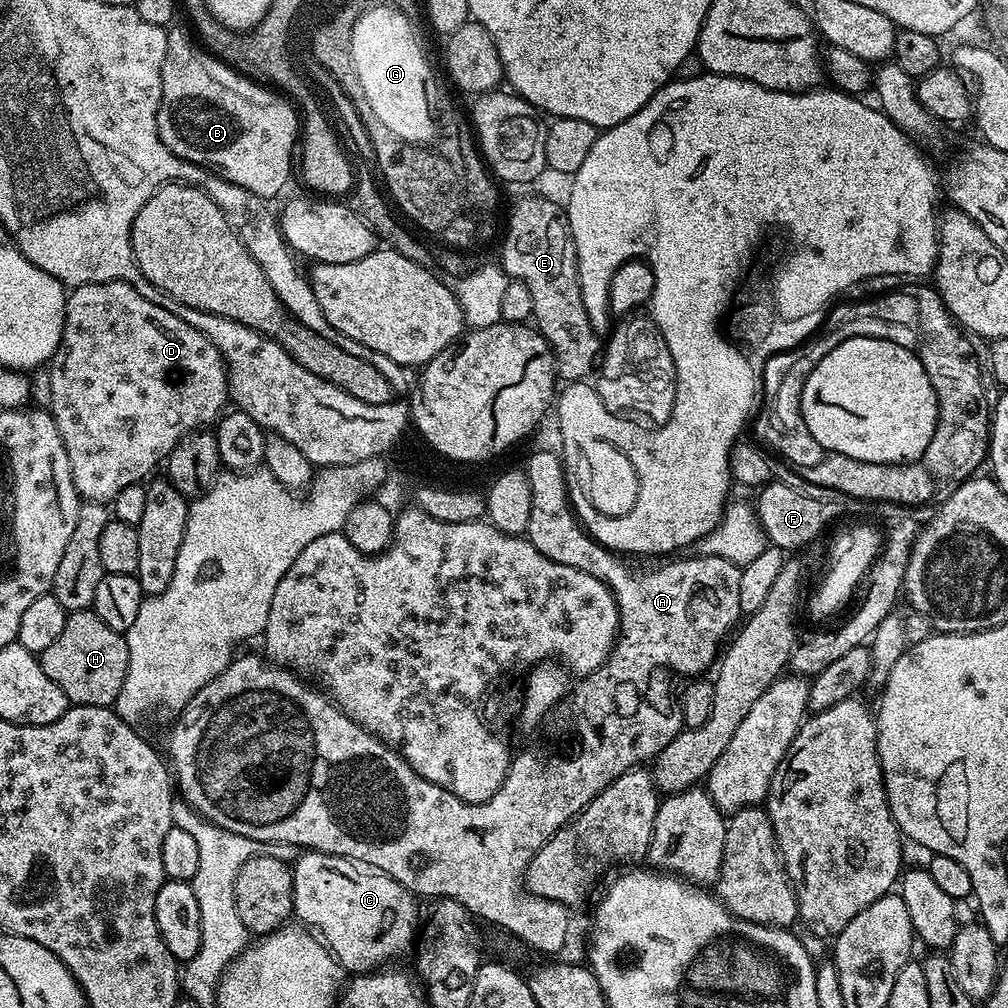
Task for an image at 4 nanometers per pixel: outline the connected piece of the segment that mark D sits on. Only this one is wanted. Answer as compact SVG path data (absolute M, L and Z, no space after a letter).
M121 280L114 282L102 282L101 284L83 284L72 288L67 293L64 301L64 329L60 339L60 348L52 355L48 372L48 396L52 399L50 411L54 422L58 426L58 434L62 434L62 442L66 446L66 454L70 458L70 470L74 474L74 486L78 494L85 501L107 505L115 500L126 486L139 484L145 478L151 477L156 467L167 461L169 454L178 446L178 442L188 432L197 431L201 426L212 426L216 419L221 419L220 411L230 400L228 391L228 365L224 363L222 354L215 348L201 332L194 330L182 318L170 314L162 306L158 306L153 300L147 300L142 293L134 290L132 284Z

